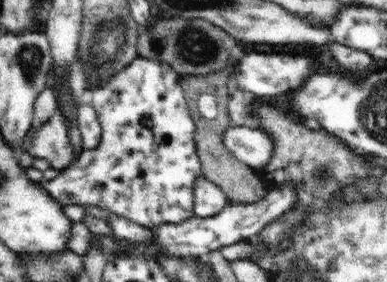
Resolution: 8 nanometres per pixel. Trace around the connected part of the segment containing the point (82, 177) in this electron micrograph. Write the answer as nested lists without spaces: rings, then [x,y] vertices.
[[[135,57],[127,64],[121,71],[113,76],[108,76],[106,82],[100,87],[92,91],[89,96],[89,103],[97,111],[97,116],[101,125],[101,140],[99,140],[98,148],[83,150],[80,158],[73,162],[69,167],[61,169],[58,176],[39,185],[47,190],[47,193],[62,205],[71,204],[79,206],[99,206],[103,210],[109,210],[117,216],[127,218],[133,222],[146,226],[149,228],[157,228],[161,224],[179,224],[183,220],[195,217],[193,211],[193,188],[195,188],[195,180],[202,176],[202,164],[198,158],[198,149],[195,144],[195,123],[189,107],[187,106],[187,99],[185,99],[182,84],[180,83],[181,76],[178,75],[173,67],[165,61],[159,59],[148,59],[145,57]]]

